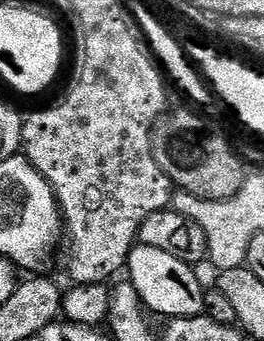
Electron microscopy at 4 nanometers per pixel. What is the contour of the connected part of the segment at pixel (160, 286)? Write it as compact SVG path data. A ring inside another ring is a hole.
M137 245L128 255L126 275L138 291L138 297L145 308L153 316L164 315L168 319L178 317L194 317L204 314L205 284L200 284L196 276L197 268L186 261L178 261L178 257L170 257L170 253L162 253L162 249L154 249L150 245Z

